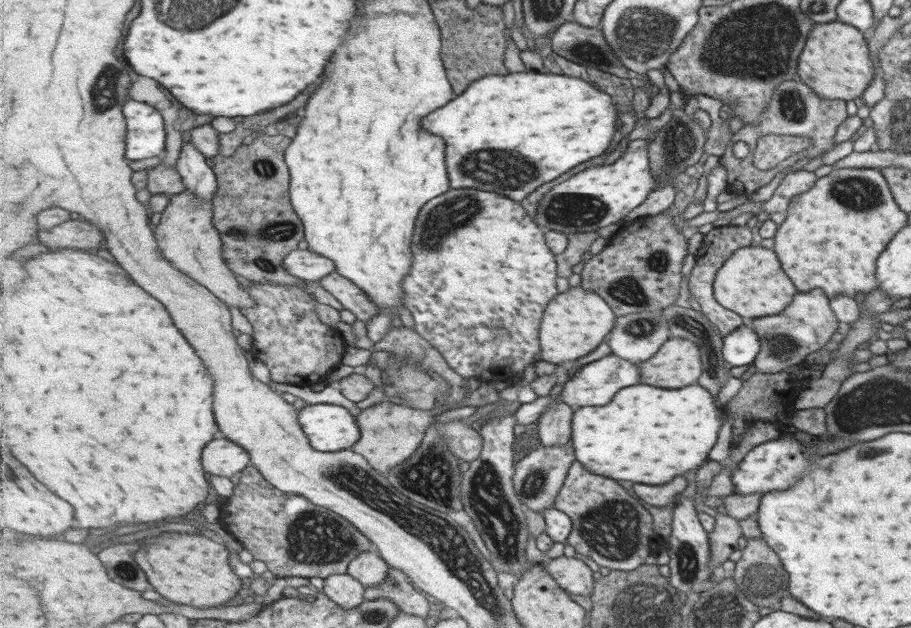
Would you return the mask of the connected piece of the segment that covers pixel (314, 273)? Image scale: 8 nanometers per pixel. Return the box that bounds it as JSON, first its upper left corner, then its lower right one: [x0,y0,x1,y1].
[284,250,336,281]

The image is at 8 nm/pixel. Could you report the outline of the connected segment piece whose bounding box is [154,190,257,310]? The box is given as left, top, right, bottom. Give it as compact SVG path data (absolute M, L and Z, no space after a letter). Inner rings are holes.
M185 191L170 197L170 203L167 208L162 212L160 223L155 227L154 231L157 233L159 246L162 248L164 255L168 261L171 261L175 268L181 269L187 276L199 281L207 290L213 292L215 296L227 304L229 308L255 308L257 302L252 294L245 291L245 288L239 284L239 280L235 278L235 272L230 269L225 257L223 256L223 243L221 233L214 225L214 206L209 201L206 205L200 204L200 198L196 197L191 191Z

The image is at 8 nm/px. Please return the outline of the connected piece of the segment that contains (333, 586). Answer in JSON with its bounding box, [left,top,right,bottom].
[322,572,364,610]

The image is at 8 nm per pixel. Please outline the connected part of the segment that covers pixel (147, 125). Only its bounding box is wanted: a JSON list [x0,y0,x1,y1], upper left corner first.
[124,100,169,160]

